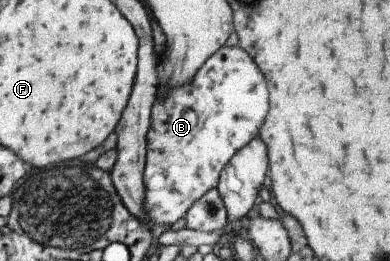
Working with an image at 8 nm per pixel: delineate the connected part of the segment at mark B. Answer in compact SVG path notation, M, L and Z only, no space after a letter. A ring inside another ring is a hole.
M223 45L203 63L189 82L172 88L156 99L149 132L146 134L148 143L144 166L144 215L148 224L171 226L177 220L185 218L186 212L198 198L216 188L220 174L231 157L260 134L267 110L269 90L265 76L261 74L253 58L238 45Z

